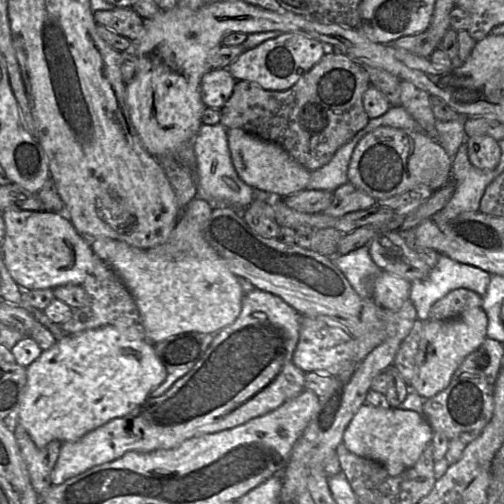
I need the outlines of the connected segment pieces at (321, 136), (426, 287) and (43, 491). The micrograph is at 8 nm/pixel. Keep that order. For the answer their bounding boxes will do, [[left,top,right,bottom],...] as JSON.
[[220,53,371,171],[410,254,490,321],[14,424,62,502]]

